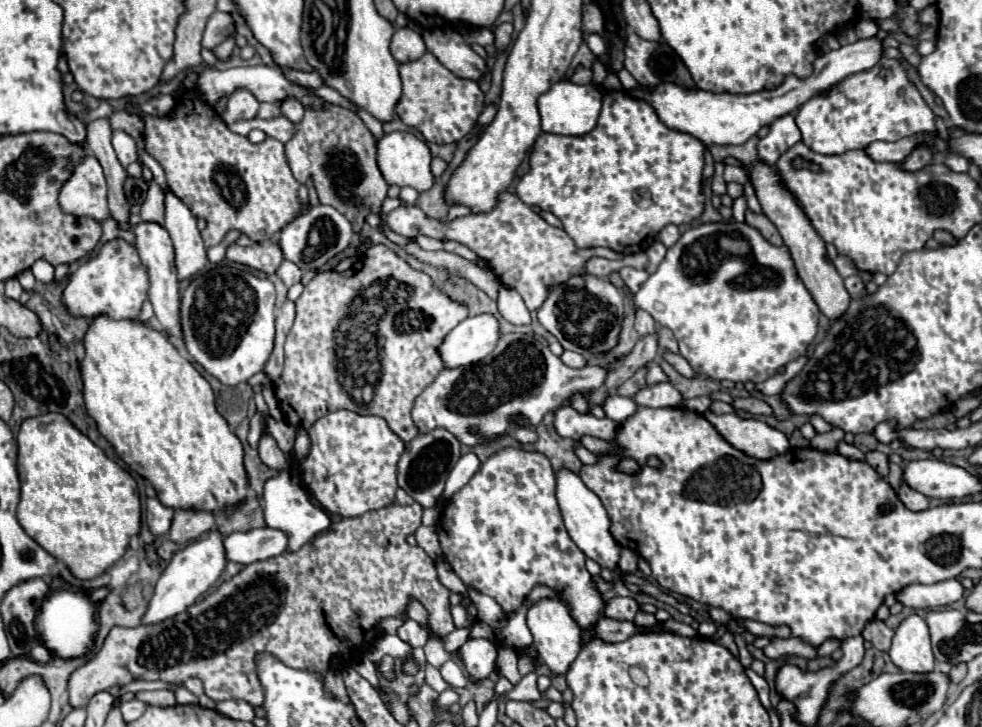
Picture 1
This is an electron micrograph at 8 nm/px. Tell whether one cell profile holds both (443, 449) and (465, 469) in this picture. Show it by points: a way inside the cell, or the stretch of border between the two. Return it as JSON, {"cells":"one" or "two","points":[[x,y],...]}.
{"cells":"two","points":[[442,502],[446,480],[461,456]]}

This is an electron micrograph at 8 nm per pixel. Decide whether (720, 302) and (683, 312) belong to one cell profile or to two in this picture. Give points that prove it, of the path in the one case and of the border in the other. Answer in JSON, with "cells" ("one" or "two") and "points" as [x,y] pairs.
{"cells":"one","points":[[709,314]]}

